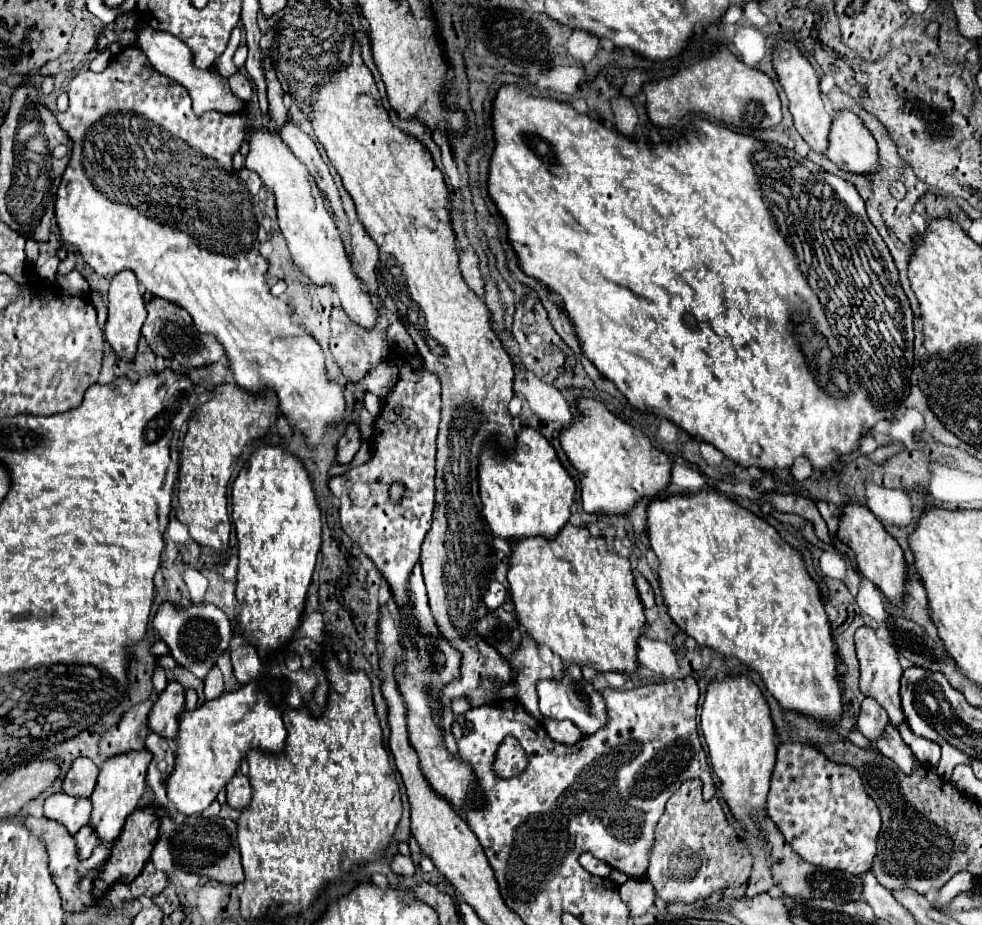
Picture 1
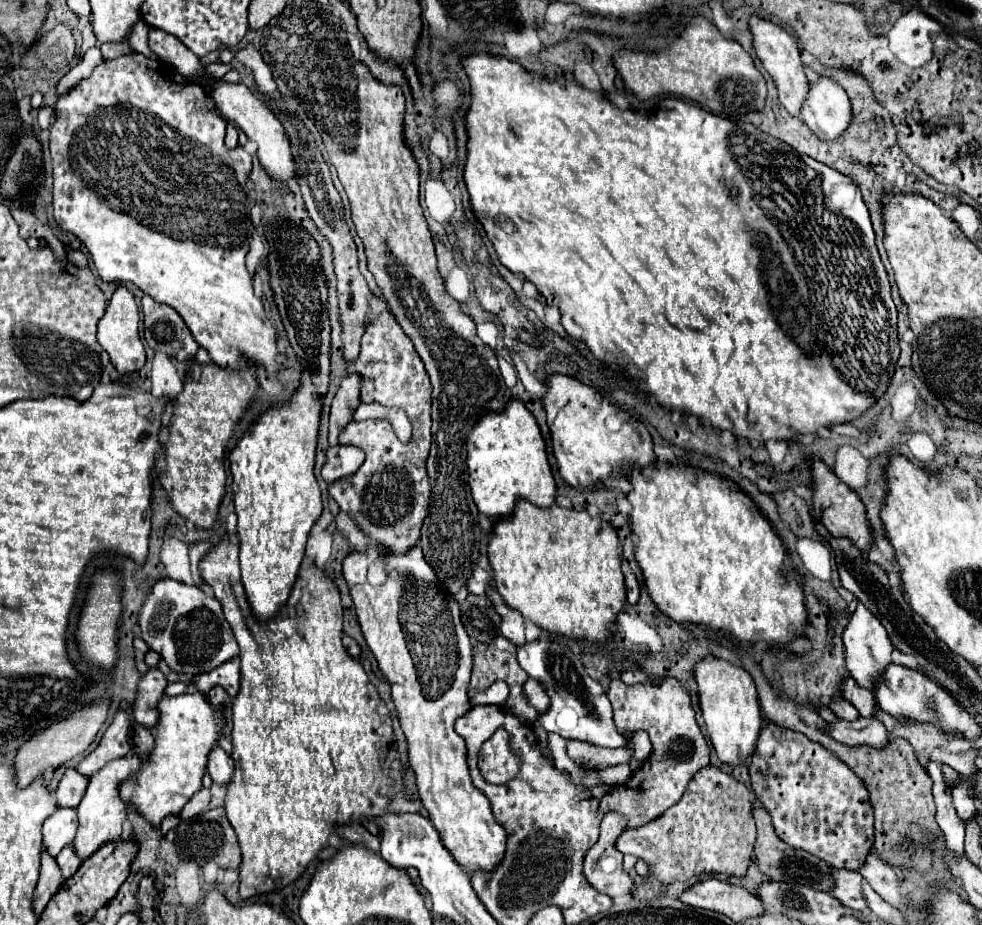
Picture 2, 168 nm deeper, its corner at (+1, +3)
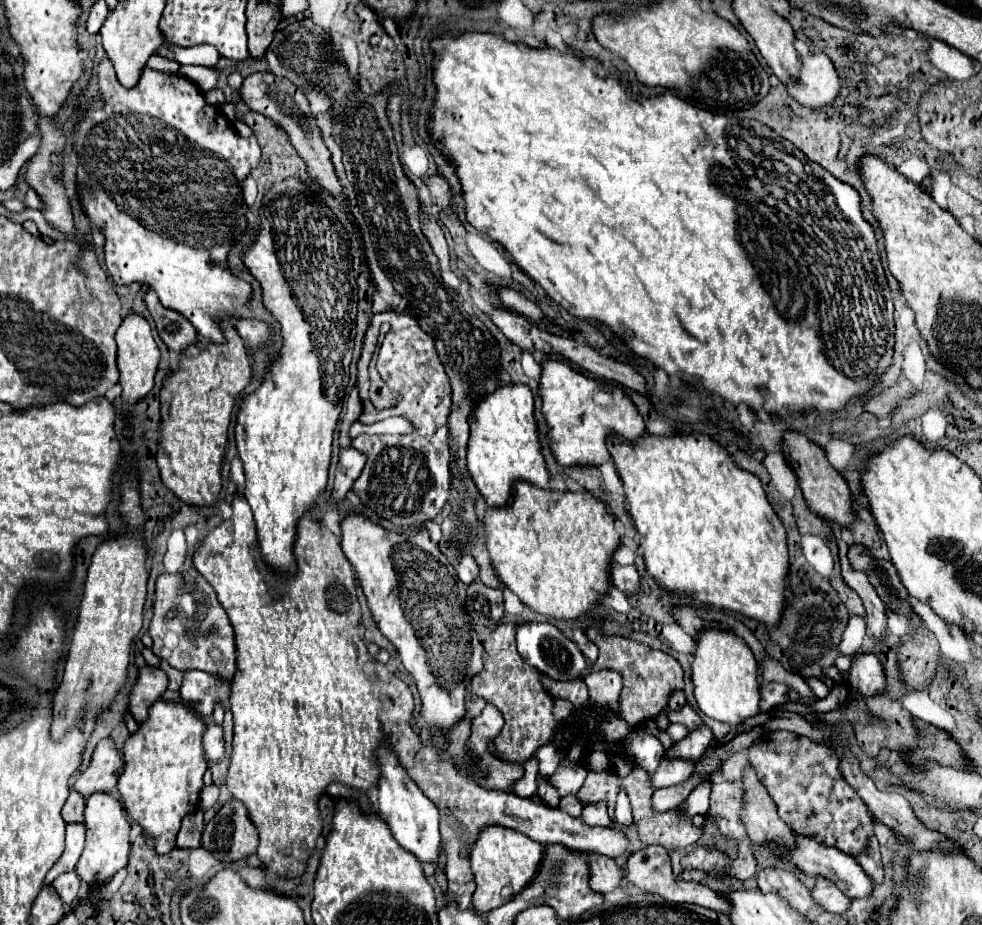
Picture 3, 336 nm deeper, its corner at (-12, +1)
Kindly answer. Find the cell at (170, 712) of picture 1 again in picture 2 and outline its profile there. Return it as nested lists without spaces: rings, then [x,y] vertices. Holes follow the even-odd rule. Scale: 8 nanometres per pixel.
[[[149,669],[147,675],[143,675],[139,683],[139,693],[133,703],[133,715],[135,721],[145,725],[147,729],[155,727],[155,721],[159,721],[157,705],[165,697],[165,687],[169,685],[167,677],[159,669]]]

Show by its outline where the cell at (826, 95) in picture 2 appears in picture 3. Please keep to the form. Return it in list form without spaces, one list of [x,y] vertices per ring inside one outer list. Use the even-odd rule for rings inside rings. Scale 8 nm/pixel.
[[[824,53],[800,59],[802,59],[800,75],[796,81],[786,83],[788,93],[798,103],[812,109],[822,109],[824,105],[832,105],[840,89],[840,77],[832,61]]]

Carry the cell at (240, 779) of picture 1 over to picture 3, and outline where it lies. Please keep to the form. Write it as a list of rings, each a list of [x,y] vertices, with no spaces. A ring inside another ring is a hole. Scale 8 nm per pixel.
[[[206,721],[206,731],[204,731],[204,751],[210,759],[218,761],[224,757],[224,735],[222,727],[216,721]]]

